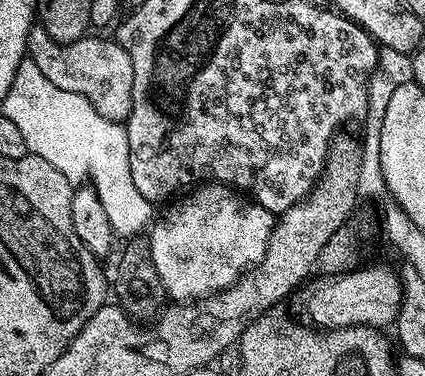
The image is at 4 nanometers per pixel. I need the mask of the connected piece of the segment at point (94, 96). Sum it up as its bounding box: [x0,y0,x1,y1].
[28,26,134,122]

